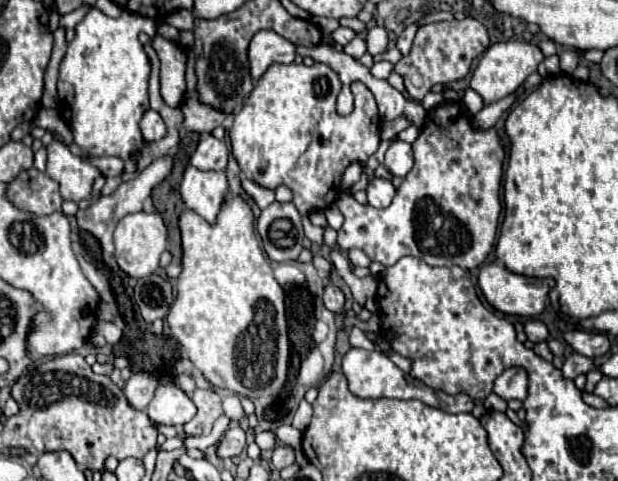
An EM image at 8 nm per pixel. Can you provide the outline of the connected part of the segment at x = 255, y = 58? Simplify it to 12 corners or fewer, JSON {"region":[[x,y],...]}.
{"region":[[260,30],[248,58],[256,82],[270,64],[292,64],[296,46]]}

